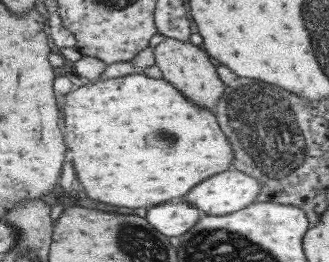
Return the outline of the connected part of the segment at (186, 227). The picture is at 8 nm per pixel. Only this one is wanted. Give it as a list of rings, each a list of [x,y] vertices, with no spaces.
[[[169,202],[169,204],[161,204],[149,210],[147,220],[165,236],[176,236],[181,238],[187,234],[201,218],[201,211],[196,206],[193,208],[187,202]]]

